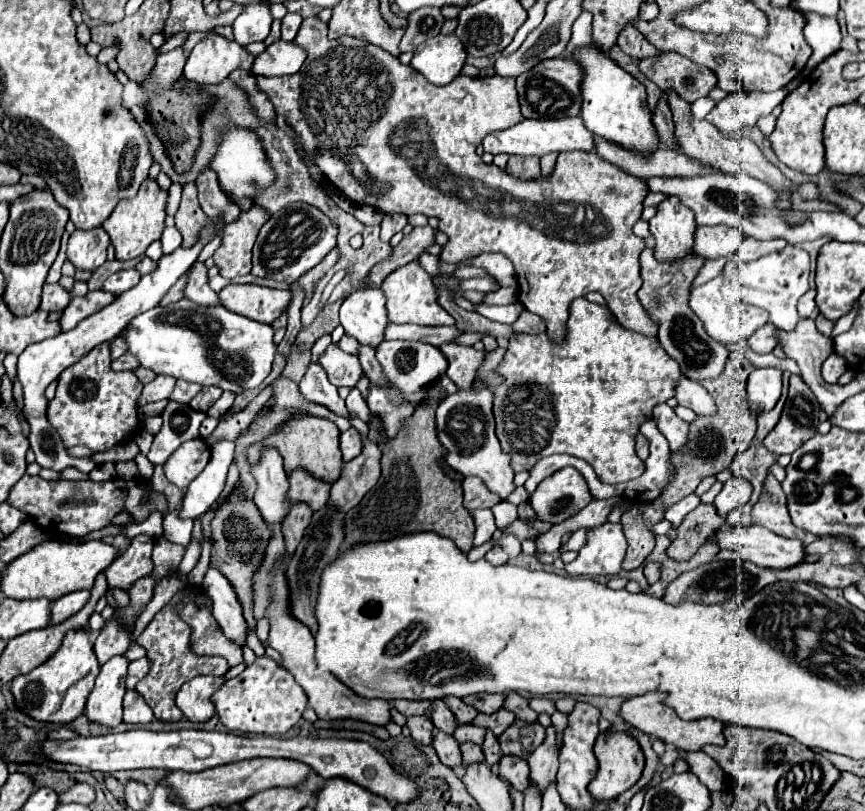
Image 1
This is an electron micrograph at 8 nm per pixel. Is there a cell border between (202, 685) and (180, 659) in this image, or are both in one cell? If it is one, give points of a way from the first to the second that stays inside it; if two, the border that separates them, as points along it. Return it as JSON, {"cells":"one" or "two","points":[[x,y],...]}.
{"cells":"two","points":[[184,717],[181,709],[175,702],[177,692],[181,689],[181,686],[200,675],[224,675]]}

